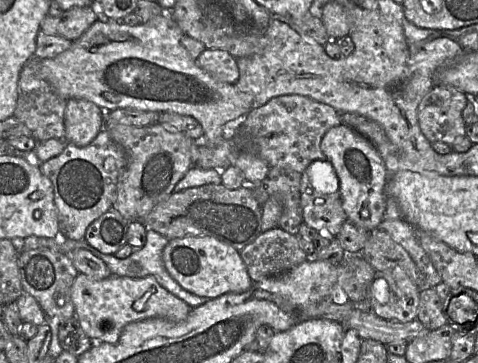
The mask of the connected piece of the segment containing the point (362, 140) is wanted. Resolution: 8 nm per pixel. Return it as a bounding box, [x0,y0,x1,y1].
[320,123,388,233]

